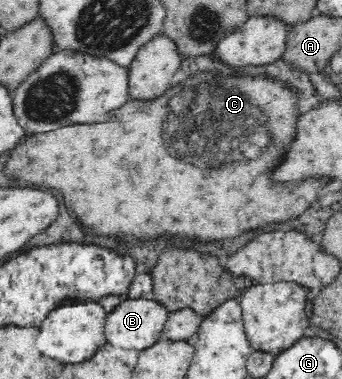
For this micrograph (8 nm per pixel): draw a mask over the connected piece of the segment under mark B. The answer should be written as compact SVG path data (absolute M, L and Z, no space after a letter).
M127 297L124 301L120 301L112 311L107 312L105 319L107 342L114 347L142 351L162 338L163 329L168 318L169 311L162 303L154 299L130 299Z

